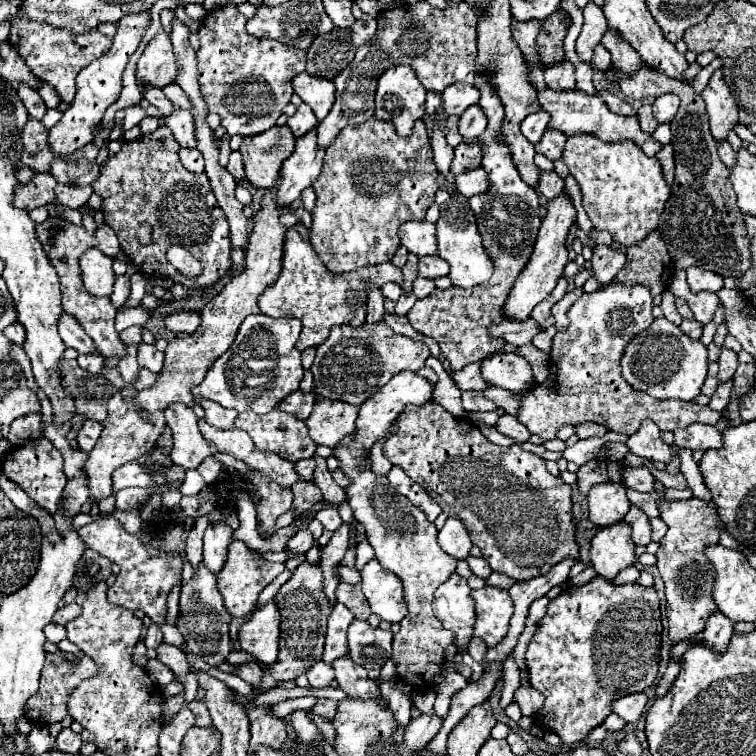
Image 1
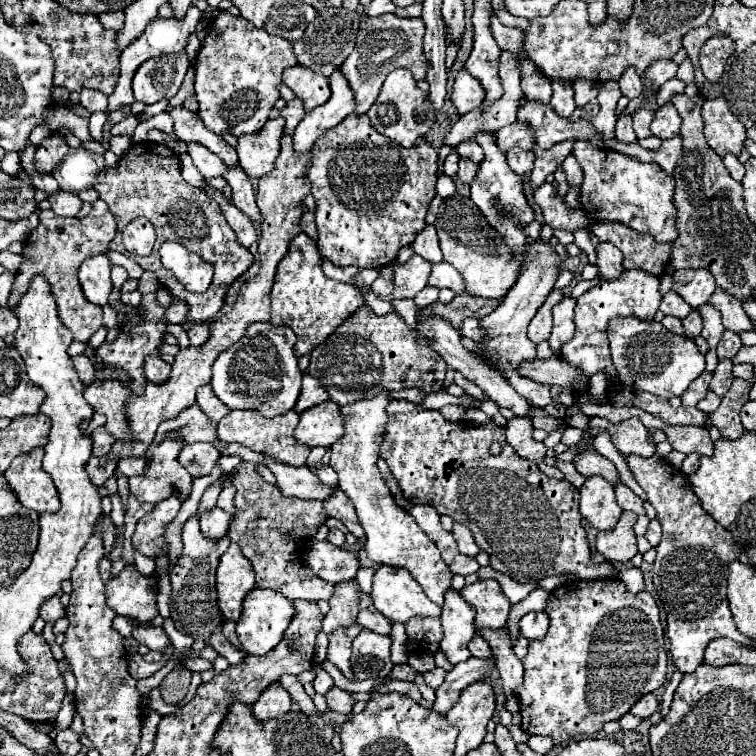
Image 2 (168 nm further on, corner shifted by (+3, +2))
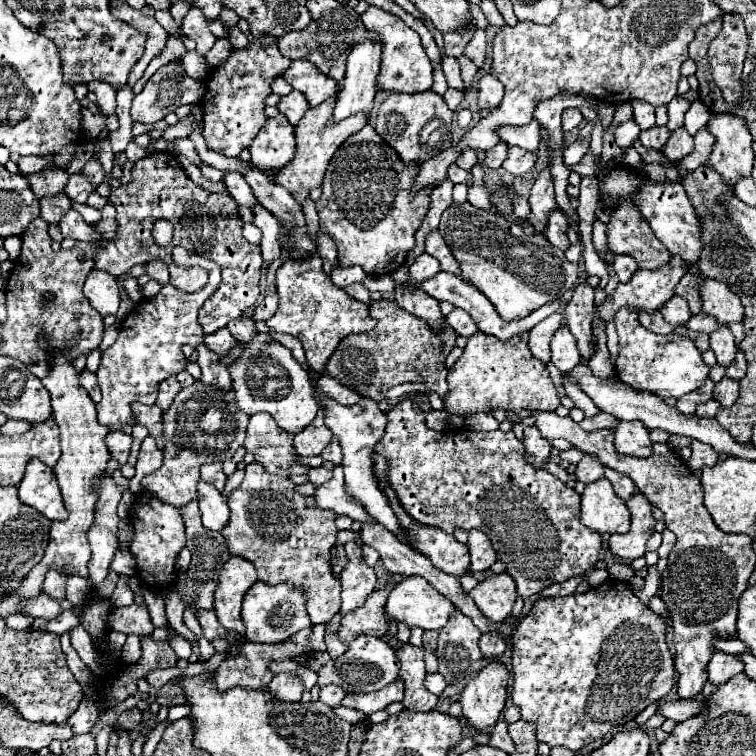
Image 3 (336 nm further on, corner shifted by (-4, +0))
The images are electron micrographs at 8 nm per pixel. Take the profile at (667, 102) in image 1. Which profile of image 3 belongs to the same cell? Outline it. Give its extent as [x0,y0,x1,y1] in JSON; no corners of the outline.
[663,126,693,160]

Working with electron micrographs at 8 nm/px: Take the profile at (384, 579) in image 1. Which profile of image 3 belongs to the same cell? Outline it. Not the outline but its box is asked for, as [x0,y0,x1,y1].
[385,576,455,630]

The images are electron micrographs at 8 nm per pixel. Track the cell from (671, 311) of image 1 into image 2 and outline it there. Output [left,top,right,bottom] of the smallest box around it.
[662,316,686,336]

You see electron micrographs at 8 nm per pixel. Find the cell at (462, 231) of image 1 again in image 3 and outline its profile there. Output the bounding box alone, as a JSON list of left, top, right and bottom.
[439,202,579,320]

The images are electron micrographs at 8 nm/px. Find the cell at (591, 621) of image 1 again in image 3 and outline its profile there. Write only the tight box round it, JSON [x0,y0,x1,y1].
[511,580,675,752]

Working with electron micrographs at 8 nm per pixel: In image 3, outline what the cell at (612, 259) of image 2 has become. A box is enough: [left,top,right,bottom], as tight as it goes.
[613,254,637,282]

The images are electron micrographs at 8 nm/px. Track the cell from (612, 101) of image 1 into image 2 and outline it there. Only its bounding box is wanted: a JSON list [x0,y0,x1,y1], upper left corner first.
[616,116,636,144]

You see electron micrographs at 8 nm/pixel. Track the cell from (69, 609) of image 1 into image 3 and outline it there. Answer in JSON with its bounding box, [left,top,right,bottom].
[21,594,61,622]

